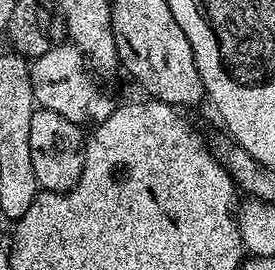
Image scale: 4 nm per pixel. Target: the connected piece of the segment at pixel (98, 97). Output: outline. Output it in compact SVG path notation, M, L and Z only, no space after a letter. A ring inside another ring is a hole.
M63 41L48 49L48 53L40 53L40 57L33 59L30 76L35 104L41 110L60 113L64 121L72 121L78 127L85 128L86 123L97 125L104 122L116 106L116 100L97 83L99 80L88 66L82 50L69 41Z

